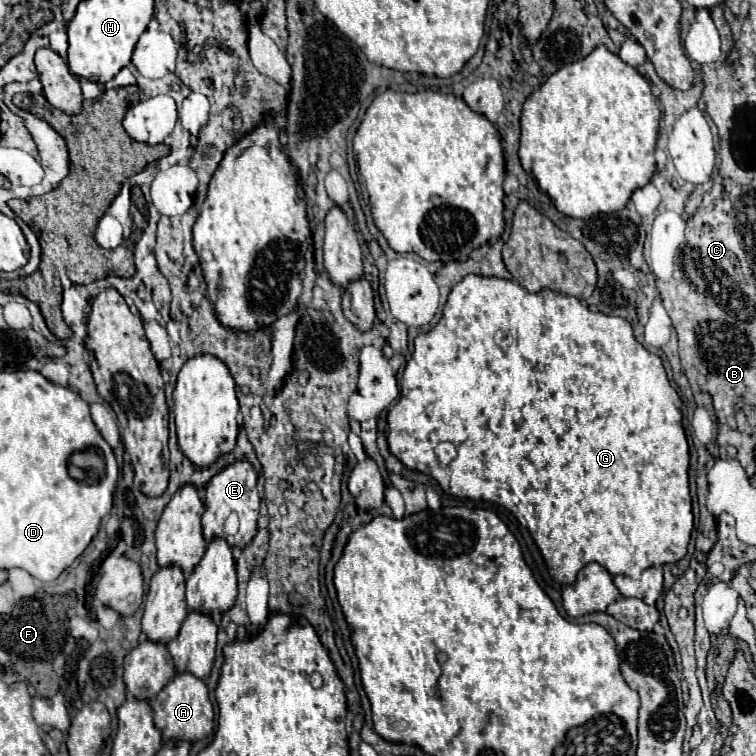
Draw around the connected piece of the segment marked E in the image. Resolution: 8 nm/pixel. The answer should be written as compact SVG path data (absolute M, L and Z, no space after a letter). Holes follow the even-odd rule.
M236 461L234 465L226 467L222 473L212 477L208 487L204 489L204 509L206 509L204 515L202 515L204 539L206 541L226 539L230 547L244 549L256 535L256 521L258 521L258 515L260 515L260 497L258 497L258 489L256 489L256 471L254 471L254 467L248 461ZM230 511L238 513L240 529L238 529L236 535L226 537L224 531L222 531L222 523L230 515Z

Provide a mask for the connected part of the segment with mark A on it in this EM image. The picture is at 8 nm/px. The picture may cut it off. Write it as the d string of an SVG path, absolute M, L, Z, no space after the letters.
M176 673L174 679L158 693L156 699L150 701L154 711L154 723L166 741L202 741L214 729L214 709L208 697L208 689L202 679L196 679L188 673Z

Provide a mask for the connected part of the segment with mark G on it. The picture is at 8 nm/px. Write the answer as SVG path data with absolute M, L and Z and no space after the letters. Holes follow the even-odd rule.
M466 275L450 289L448 301L442 311L442 319L430 331L420 333L414 339L414 353L404 369L400 383L400 399L388 413L388 429L390 451L406 467L434 477L444 493L492 501L510 509L516 517L522 517L536 545L542 551L550 575L562 585L574 583L578 571L592 561L600 563L610 575L628 575L632 579L638 579L644 569L652 565L676 563L686 555L686 547L694 527L694 515L688 487L690 453L682 429L682 399L670 387L662 359L648 353L634 339L632 327L626 319L604 313L592 313L580 299L572 295L562 295L552 289L528 293L516 281ZM440 441L454 443L458 451L458 455L450 461L448 467L440 467L434 453Z

